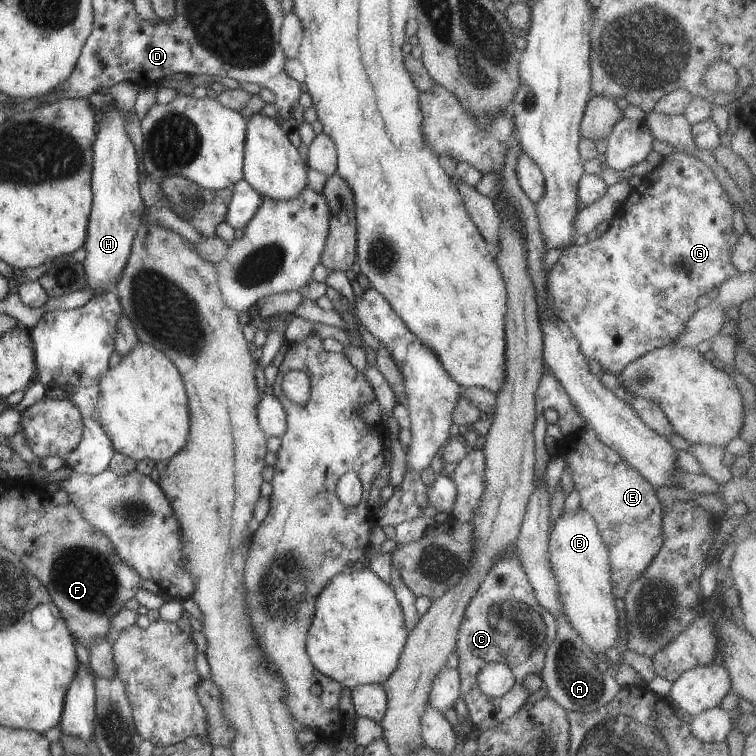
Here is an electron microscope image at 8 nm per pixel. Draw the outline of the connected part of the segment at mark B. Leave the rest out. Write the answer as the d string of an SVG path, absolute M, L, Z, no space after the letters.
M582 508L571 513L563 510L554 520L549 535L548 562L556 576L562 608L583 641L604 657L606 650L618 644L620 626L616 599L612 594L610 556L597 522Z

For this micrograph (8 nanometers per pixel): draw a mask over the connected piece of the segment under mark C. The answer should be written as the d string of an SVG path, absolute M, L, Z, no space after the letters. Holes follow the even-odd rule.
M510 554L493 565L466 606L455 648L459 659L460 696L469 710L473 728L480 732L494 728L526 704L529 693L522 682L530 674L541 674L546 651L556 638L557 628L554 615L536 600L536 592L519 558ZM488 663L508 665L514 673L516 684L506 694L490 697L479 689L477 674Z

